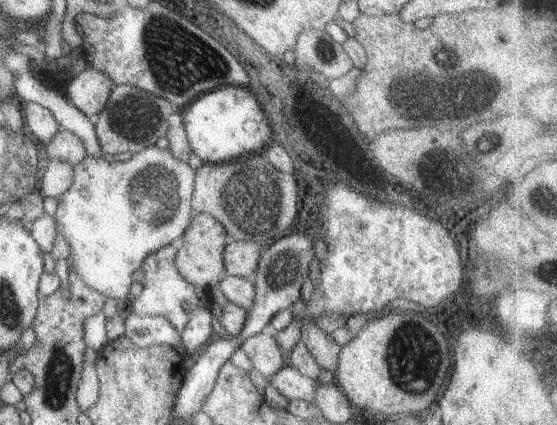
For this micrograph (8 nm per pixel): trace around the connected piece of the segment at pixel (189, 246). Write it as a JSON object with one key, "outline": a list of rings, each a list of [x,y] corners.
{"outline":[[[195,213],[193,221],[184,233],[184,243],[178,249],[176,255],[176,266],[185,281],[194,285],[201,291],[210,291],[219,286],[222,279],[227,276],[224,268],[226,229],[210,213]]]}

